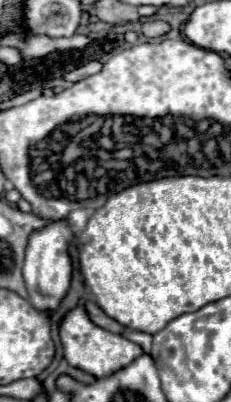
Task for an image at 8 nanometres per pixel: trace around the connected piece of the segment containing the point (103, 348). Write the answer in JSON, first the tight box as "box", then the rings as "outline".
{"box":[60,298,142,378],"outline":[[[84,298],[64,314],[62,322],[60,322],[60,340],[64,346],[64,358],[68,360],[70,366],[82,368],[84,372],[94,374],[96,378],[104,378],[120,368],[124,368],[126,364],[130,364],[136,356],[142,354],[142,348],[134,342],[130,342],[128,338],[120,336],[120,334],[112,334],[100,326],[96,326],[84,306]]]}

